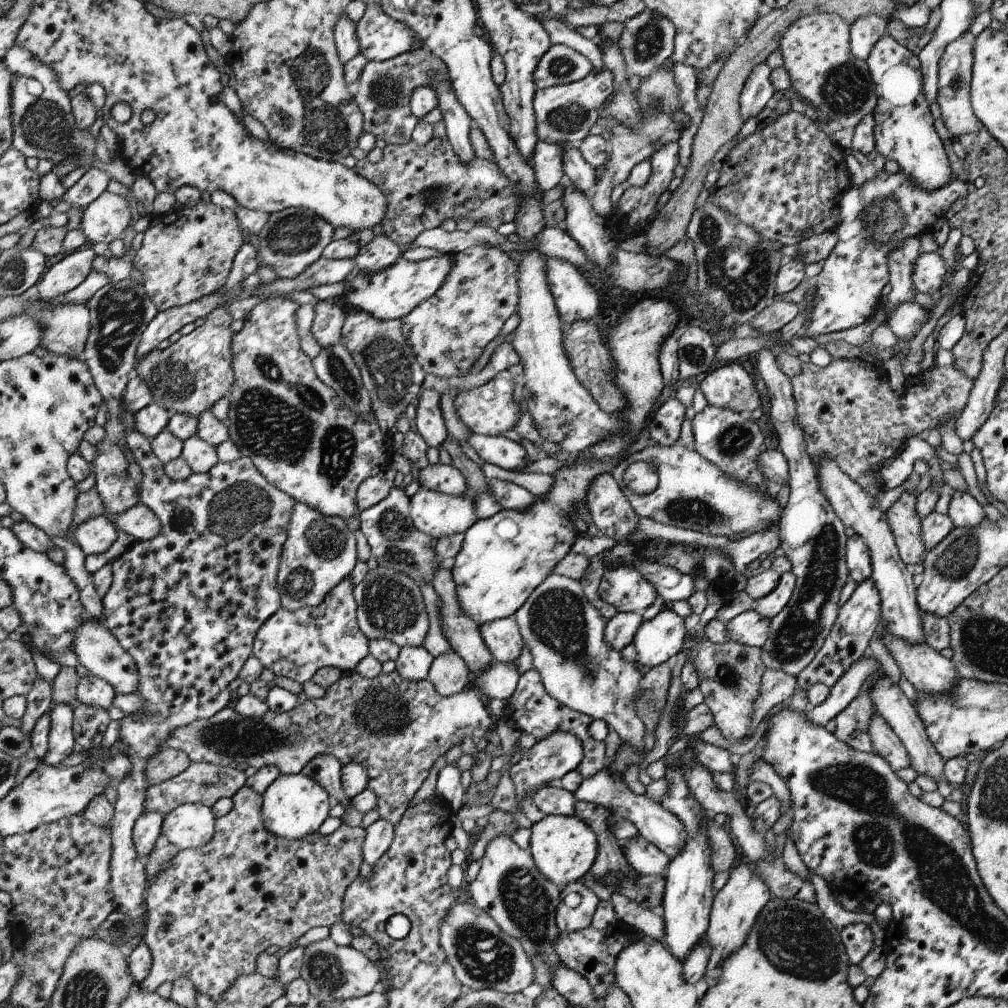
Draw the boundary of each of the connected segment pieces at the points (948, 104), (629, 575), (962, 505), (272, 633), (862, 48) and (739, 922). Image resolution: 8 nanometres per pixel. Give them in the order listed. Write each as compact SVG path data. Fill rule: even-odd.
M970 28L964 31L956 40L946 45L944 54L939 62L938 102L941 110L941 118L949 130L953 140L959 136L968 134L983 127L982 121L974 114L971 105L971 78L973 71L973 50L975 36L970 33Z
M620 565L615 569L608 568L602 575L598 589L600 598L612 604L618 613L627 613L636 608L648 608L656 600L656 589L632 565Z
M950 490L953 494L947 515L956 527L975 527L985 516L982 505L968 491Z
M351 578L340 581L327 595L322 605L304 607L289 611L280 607L273 615L272 622L260 631L260 638L256 639L256 657L261 660L263 668L274 672L276 677L286 677L303 685L310 680L322 667L339 668L342 672L354 671L356 665L368 656L368 638L362 634L357 621L357 604L353 595L354 585Z
M874 13L858 17L850 23L851 51L857 59L867 60L875 42L886 34L887 23L886 18Z
M740 864L730 872L728 882L716 892L709 914L709 925L705 932L705 940L711 947L708 957L707 972L712 975L723 965L741 946L744 946L750 929L755 925L760 911L772 898L766 883L758 877L749 864Z

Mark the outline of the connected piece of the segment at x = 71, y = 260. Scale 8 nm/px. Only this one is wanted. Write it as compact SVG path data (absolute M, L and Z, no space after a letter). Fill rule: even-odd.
M91 248L75 250L54 261L52 268L42 275L43 280L35 287L44 301L54 301L82 285L94 272L93 262L98 255Z

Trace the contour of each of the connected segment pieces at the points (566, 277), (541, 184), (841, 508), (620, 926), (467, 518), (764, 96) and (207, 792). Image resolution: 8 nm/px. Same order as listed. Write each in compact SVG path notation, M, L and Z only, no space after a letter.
M545 256L547 264L547 281L553 294L555 305L563 327L568 327L576 321L589 321L600 310L598 290L588 280L584 279L578 269L569 262L560 259L550 259Z
M538 140L535 144L532 164L537 186L542 192L558 186L564 175L561 146L558 143L547 143Z
M824 457L817 466L820 492L828 499L838 518L845 528L854 529L868 546L871 561L871 579L881 596L881 625L886 622L886 631L903 638L907 643L921 643L924 638L921 610L917 601L917 587L914 585L914 574L910 573L907 564L901 559L895 538L885 512L881 509L879 499L854 482L834 459Z
M616 921L602 930L588 927L576 932L560 933L556 940L555 950L562 964L581 974L591 984L593 995L603 1000L605 992L616 985L614 967L618 954L638 937L646 936L634 927L622 921Z
M421 488L409 497L409 515L414 528L429 534L434 543L441 536L465 533L476 521L474 497L477 494L454 496Z
M766 62L755 64L748 75L739 96L741 117L744 121L752 116L763 116L766 102L774 96L775 88L771 83L771 69Z
M191 762L180 774L169 778L162 784L147 788L146 801L143 802L143 812L155 812L165 815L178 809L184 803L204 803L211 807L219 798L233 797L246 784L244 771L230 766L218 766L210 763Z

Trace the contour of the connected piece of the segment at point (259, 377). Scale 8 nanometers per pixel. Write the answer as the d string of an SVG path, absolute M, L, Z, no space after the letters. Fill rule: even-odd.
M278 295L274 298L265 299L260 302L243 318L244 326L242 330L233 334L231 340L232 349L232 370L234 373L234 384L232 385L231 392L228 394L229 407L228 418L226 423L229 430L229 438L234 441L234 444L240 449L242 456L252 459L256 468L260 471L260 474L264 475L269 483L279 487L286 494L289 494L298 503L306 503L314 510L319 510L324 516L340 517L344 520L348 520L356 515L358 510L358 490L362 486L363 482L368 477L375 477L380 474L384 468L388 468L390 458L386 454L386 444L384 444L384 436L386 433L381 431L376 420L374 423L367 423L360 420L356 414L354 414L345 404L340 400L340 397L329 387L327 383L323 381L314 372L312 361L304 351L301 349L297 312L301 304L294 302L289 297Z

